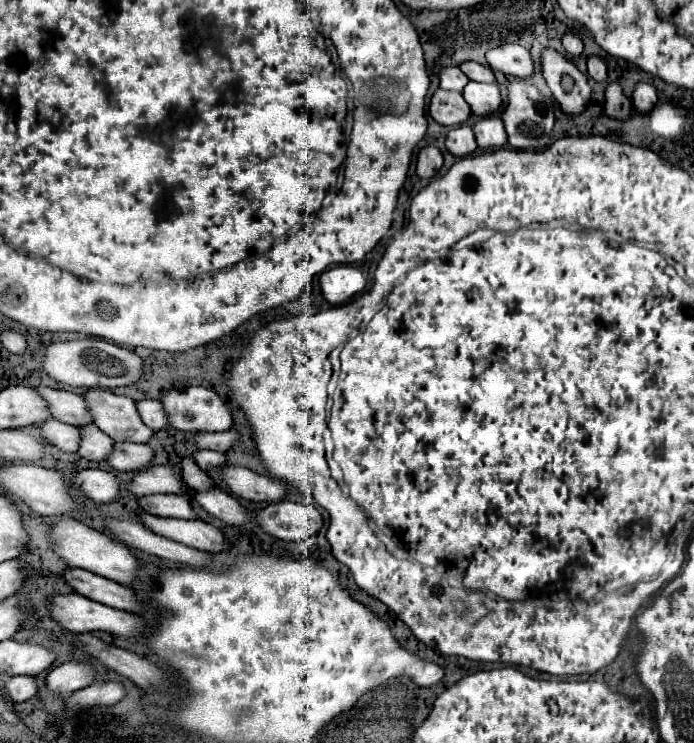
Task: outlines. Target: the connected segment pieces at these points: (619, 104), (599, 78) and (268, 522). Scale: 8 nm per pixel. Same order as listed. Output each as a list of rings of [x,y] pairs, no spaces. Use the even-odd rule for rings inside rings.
[[[609,84],[605,90],[605,114],[613,120],[629,120],[633,116],[631,100],[621,92],[619,84]]]
[[[589,56],[589,60],[587,60],[587,72],[589,72],[589,76],[595,82],[605,82],[607,80],[607,66],[597,56]]]
[[[291,500],[269,504],[257,514],[257,520],[265,532],[287,542],[305,540],[323,526],[323,518],[313,506]]]

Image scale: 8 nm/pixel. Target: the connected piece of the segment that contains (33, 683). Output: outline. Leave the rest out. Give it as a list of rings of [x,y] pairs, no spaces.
[[[11,676],[7,682],[5,682],[5,688],[7,688],[7,694],[11,700],[15,702],[23,702],[23,700],[29,700],[37,694],[37,680],[35,676]]]

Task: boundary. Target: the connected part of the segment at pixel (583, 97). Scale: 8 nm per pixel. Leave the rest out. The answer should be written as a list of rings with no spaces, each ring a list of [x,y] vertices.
[[[555,50],[543,52],[541,66],[543,66],[543,78],[553,98],[559,102],[561,112],[571,116],[585,112],[591,96],[591,88],[587,84],[585,74],[581,74],[569,58],[561,56]]]

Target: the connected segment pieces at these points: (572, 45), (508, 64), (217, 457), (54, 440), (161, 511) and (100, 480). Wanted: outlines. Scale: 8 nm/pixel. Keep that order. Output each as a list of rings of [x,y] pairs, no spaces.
[[[565,34],[565,36],[563,36],[563,48],[565,48],[571,56],[581,56],[581,54],[583,54],[583,42],[581,42],[581,38],[577,38],[575,34]]]
[[[505,44],[489,50],[487,62],[493,70],[499,70],[505,76],[515,76],[515,78],[531,78],[535,70],[531,52],[517,44]]]
[[[199,450],[193,460],[197,462],[197,466],[199,466],[201,470],[209,470],[209,468],[223,466],[223,464],[227,462],[227,454],[215,452],[215,450]]]
[[[49,420],[49,422],[41,424],[41,432],[49,444],[53,444],[65,452],[77,452],[79,450],[79,444],[81,444],[81,428],[79,426]]]
[[[153,494],[139,498],[139,506],[159,518],[181,518],[181,520],[197,520],[189,500],[185,496],[173,494]]]
[[[97,468],[81,470],[77,472],[73,482],[77,484],[79,490],[83,490],[85,496],[89,496],[97,504],[111,504],[117,502],[121,496],[119,478],[105,470],[97,470]]]

